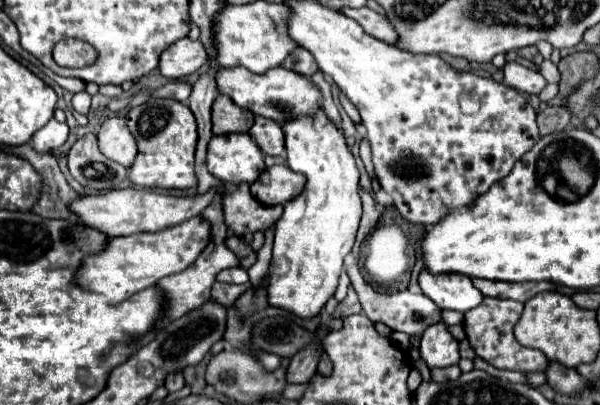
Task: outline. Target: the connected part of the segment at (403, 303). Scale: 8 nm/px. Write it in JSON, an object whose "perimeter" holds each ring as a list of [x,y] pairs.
{"perimeter":[[[348,262],[346,264],[346,272],[352,280],[352,286],[356,288],[358,292],[358,298],[360,298],[360,304],[364,308],[364,314],[372,320],[372,322],[384,322],[388,328],[392,330],[398,330],[398,332],[406,332],[406,334],[412,334],[414,336],[414,342],[412,346],[418,346],[420,344],[420,336],[422,332],[430,326],[430,324],[436,324],[440,322],[440,308],[424,294],[412,294],[408,290],[402,290],[402,292],[396,292],[396,294],[378,294],[362,276],[360,268],[358,268],[358,262]]]}

